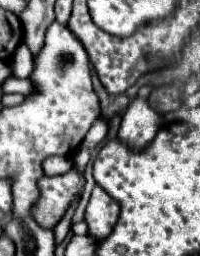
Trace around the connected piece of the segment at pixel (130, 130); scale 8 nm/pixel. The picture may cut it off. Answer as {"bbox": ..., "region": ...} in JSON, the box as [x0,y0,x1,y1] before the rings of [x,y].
{"bbox":[117,86,163,152],"region":[[[143,86],[139,90],[137,100],[125,110],[121,128],[117,134],[119,142],[123,142],[133,152],[141,152],[143,148],[147,148],[147,144],[151,144],[151,140],[155,138],[157,130],[163,124],[161,114],[153,112],[147,106],[147,96],[149,96],[151,88],[153,86]]]}

